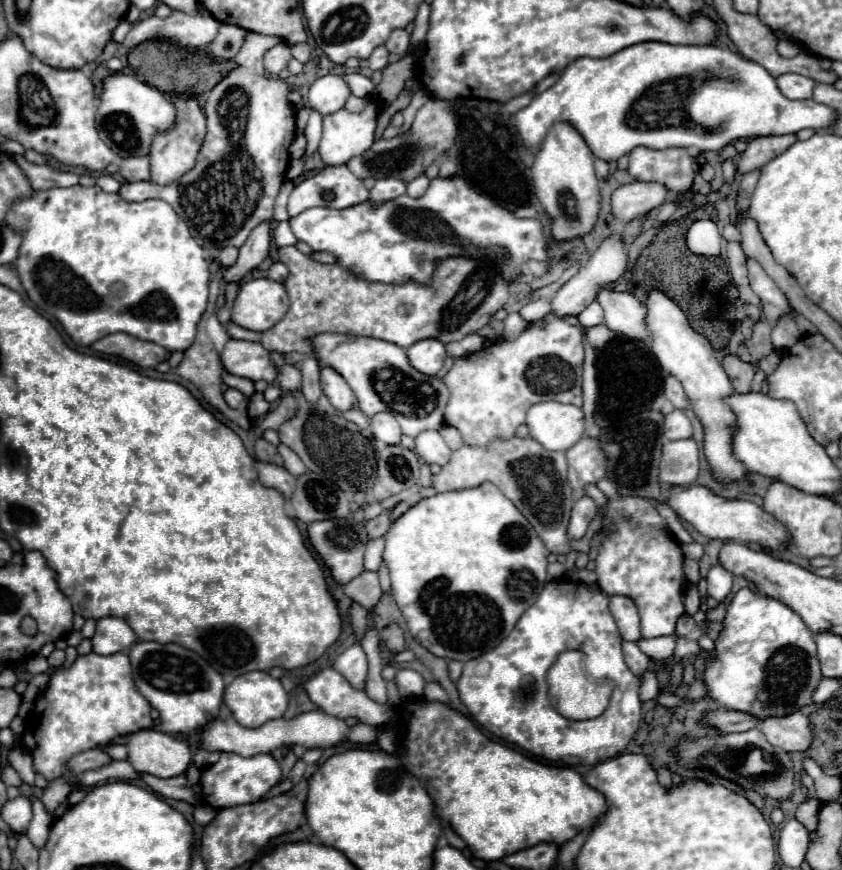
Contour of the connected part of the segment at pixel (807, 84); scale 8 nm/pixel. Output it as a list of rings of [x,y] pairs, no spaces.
[[[784,73],[776,79],[776,83],[788,99],[810,99],[812,89],[816,85],[810,77],[804,77],[798,73]]]

